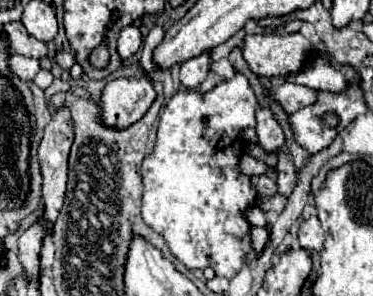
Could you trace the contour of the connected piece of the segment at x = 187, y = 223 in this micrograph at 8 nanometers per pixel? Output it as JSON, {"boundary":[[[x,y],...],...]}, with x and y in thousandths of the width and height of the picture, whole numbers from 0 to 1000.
{"boundary":[[[630,243],[619,270],[598,270],[560,311],[480,304],[432,385],[416,500],[378,561],[389,628],[378,723],[389,757],[442,804],[458,858],[507,912],[566,899],[582,932],[619,946],[662,885],[662,858],[678,845],[662,709],[684,696],[689,649],[673,601],[646,581],[641,554],[657,486],[651,446],[662,432],[684,432],[684,365],[689,338],[668,270],[646,243]]]}

